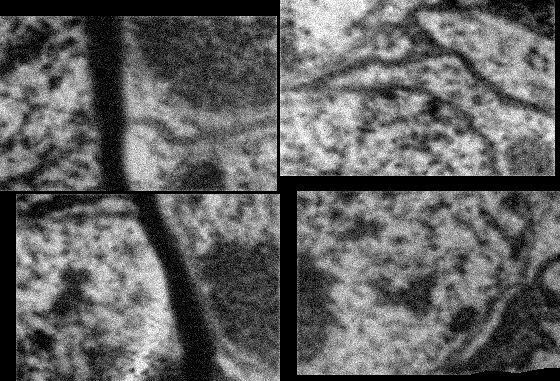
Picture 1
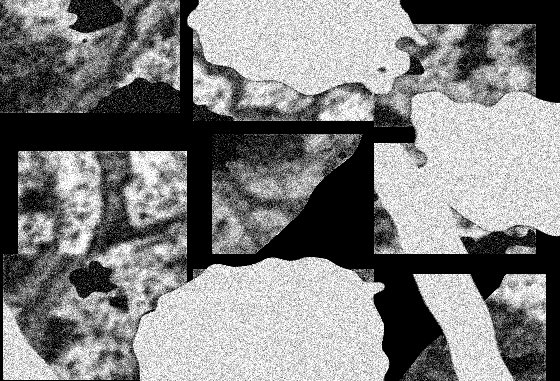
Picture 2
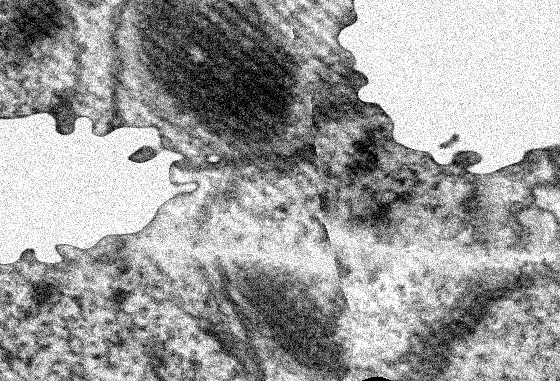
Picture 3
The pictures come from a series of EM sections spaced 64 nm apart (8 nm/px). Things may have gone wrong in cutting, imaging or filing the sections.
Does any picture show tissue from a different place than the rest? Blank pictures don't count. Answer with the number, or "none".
none

